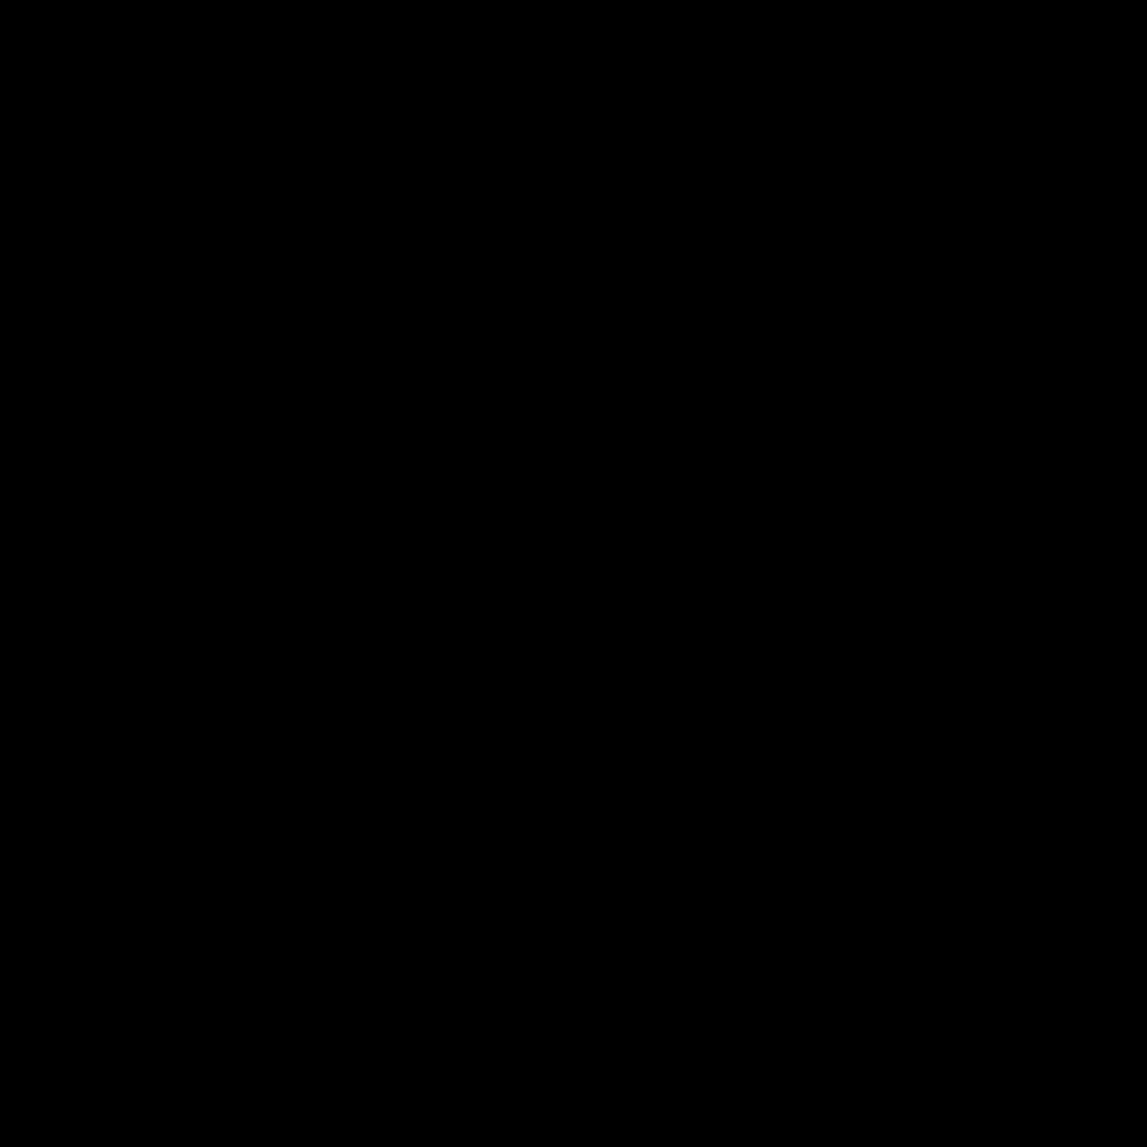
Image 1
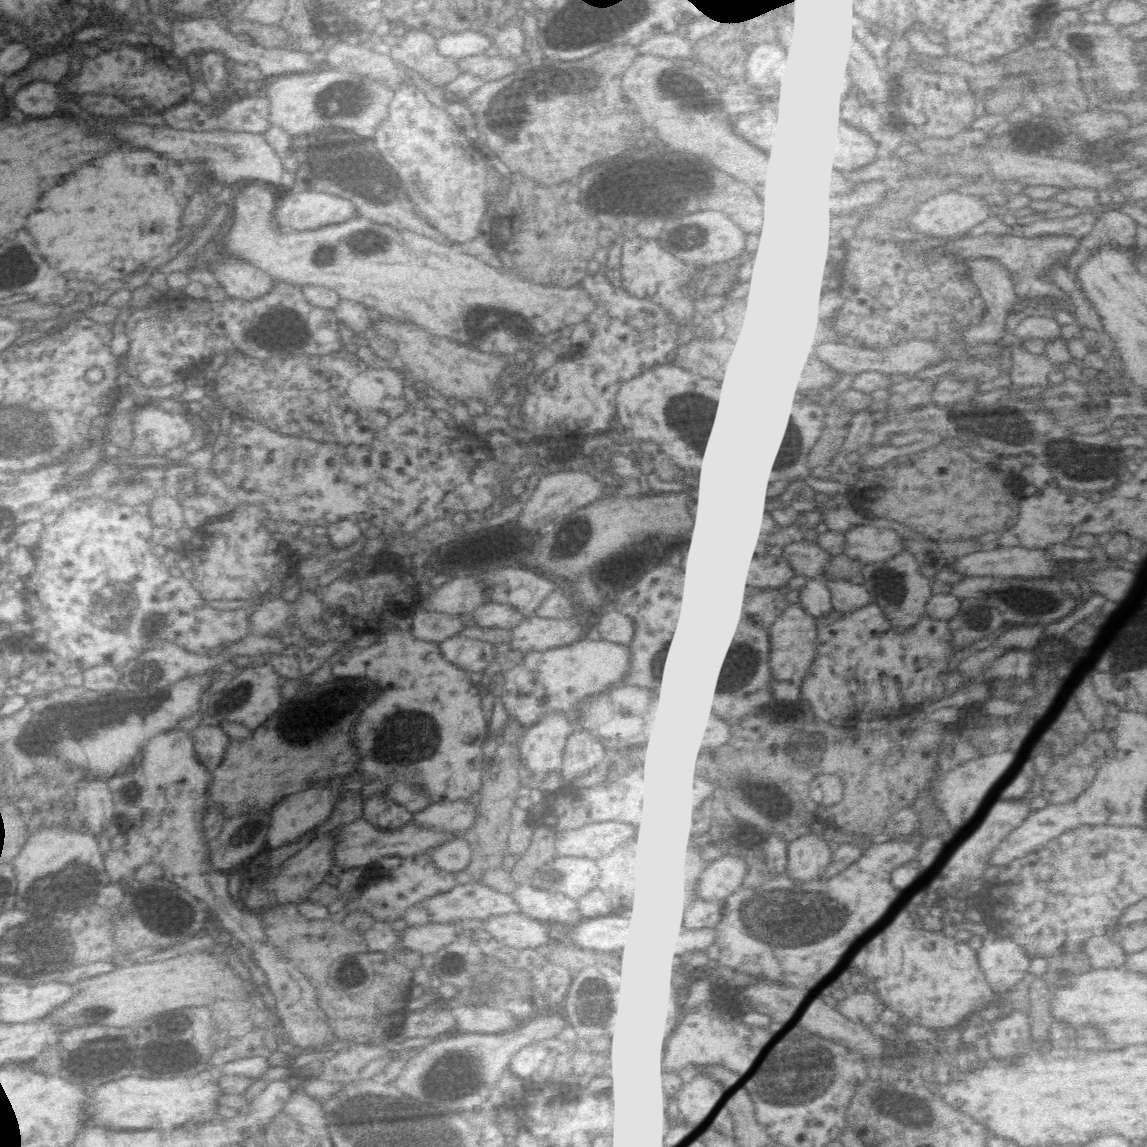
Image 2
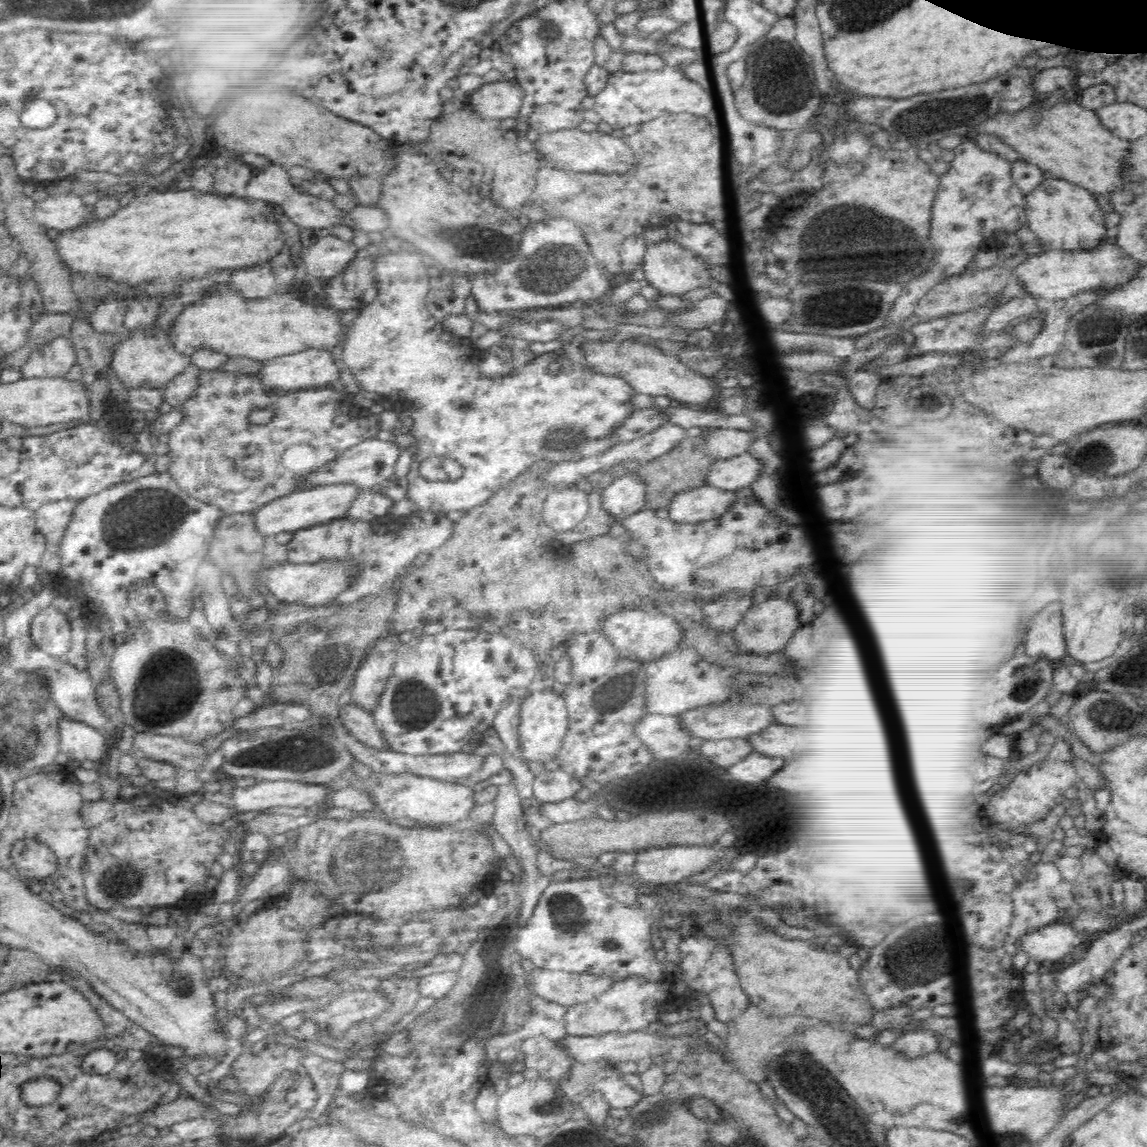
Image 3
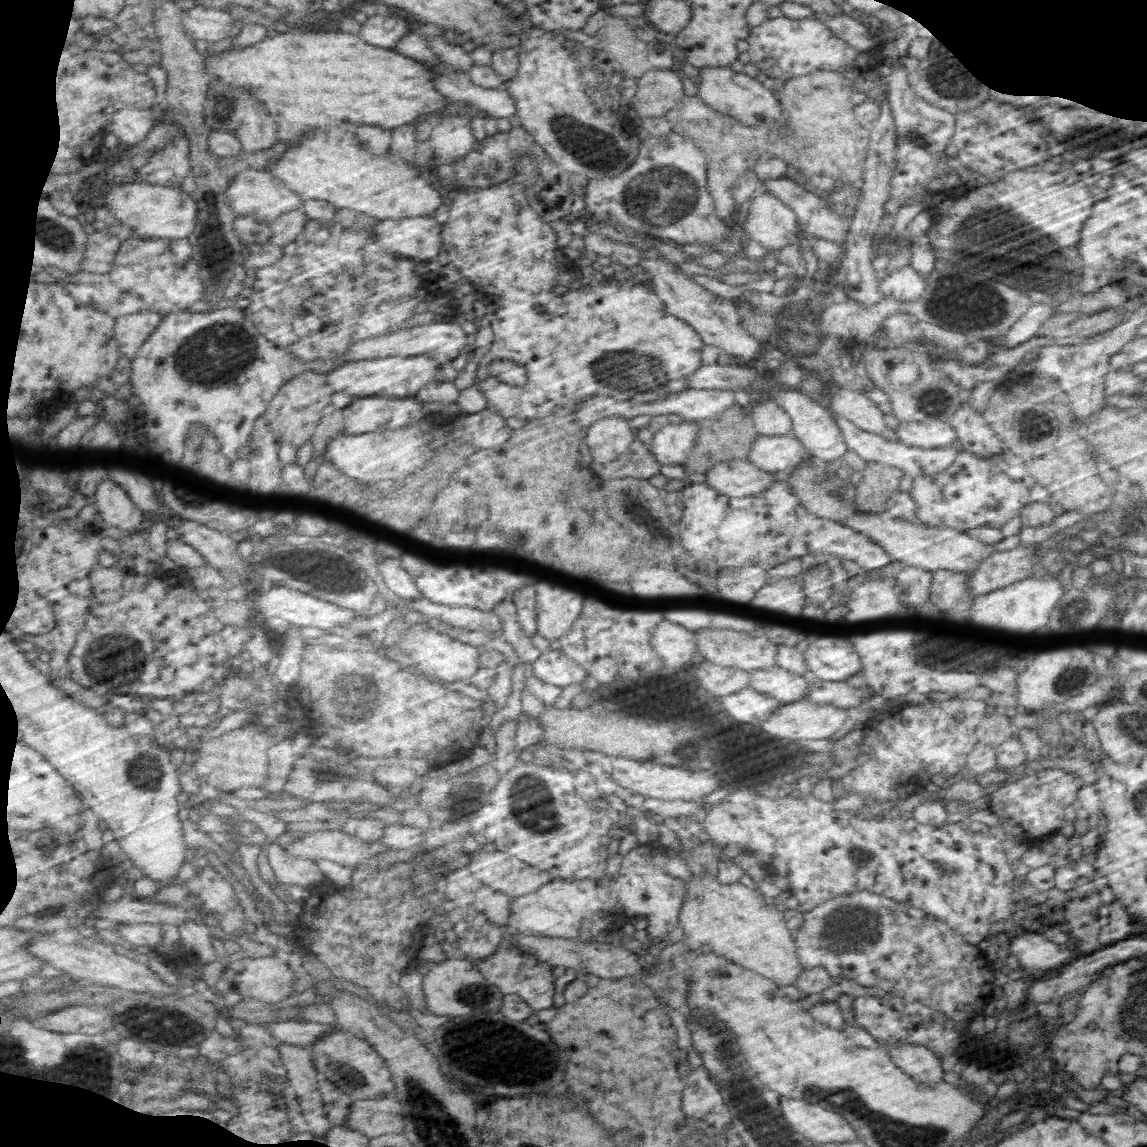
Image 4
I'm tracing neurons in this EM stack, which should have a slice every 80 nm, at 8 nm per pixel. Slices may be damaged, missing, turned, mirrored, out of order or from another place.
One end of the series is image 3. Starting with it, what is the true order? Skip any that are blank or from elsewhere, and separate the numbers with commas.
3, 4, 2

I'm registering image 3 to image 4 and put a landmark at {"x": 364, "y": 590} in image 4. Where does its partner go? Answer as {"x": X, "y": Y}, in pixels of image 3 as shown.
{"x": 350, "y": 759}

